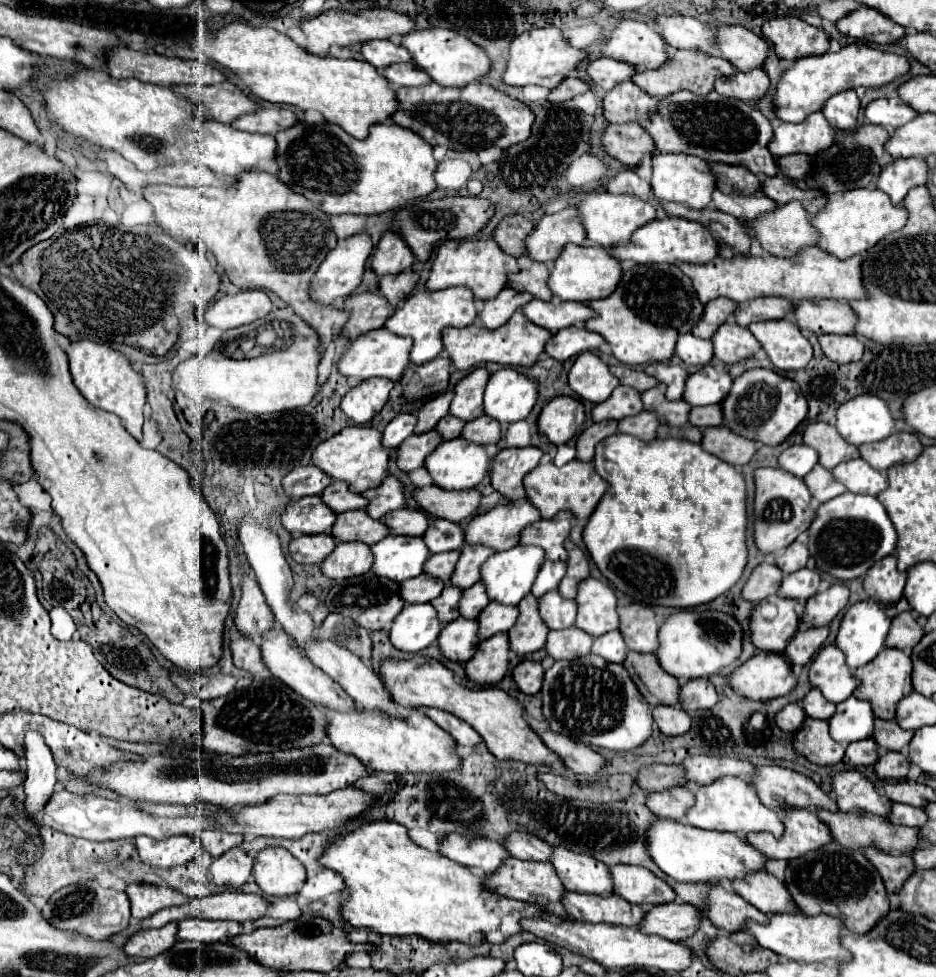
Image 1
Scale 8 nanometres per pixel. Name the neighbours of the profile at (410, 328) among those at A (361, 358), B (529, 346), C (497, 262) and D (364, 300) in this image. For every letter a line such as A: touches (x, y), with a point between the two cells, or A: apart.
A: touches (401, 336)
B: touches (452, 326)
C: touches (456, 286)
D: touches (389, 316)

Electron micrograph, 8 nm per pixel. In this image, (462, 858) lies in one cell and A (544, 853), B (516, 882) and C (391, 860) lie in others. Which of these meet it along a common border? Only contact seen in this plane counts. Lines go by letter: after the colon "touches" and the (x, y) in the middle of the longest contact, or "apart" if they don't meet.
A: touches (506, 849)
B: touches (498, 867)
C: touches (461, 864)

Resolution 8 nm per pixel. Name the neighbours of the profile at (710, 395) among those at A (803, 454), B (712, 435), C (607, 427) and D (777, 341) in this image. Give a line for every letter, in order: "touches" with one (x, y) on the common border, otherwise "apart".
A: apart
B: apart
C: apart
D: apart

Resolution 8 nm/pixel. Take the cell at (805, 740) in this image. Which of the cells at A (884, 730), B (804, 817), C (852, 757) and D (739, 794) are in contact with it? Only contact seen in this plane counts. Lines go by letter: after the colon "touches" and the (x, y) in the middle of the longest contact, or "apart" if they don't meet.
A: apart
B: apart
C: touches (844, 753)
D: apart

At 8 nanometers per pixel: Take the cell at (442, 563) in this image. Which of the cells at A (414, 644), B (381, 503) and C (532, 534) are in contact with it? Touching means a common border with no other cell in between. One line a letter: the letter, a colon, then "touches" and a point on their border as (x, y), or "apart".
A: apart
B: apart
C: apart

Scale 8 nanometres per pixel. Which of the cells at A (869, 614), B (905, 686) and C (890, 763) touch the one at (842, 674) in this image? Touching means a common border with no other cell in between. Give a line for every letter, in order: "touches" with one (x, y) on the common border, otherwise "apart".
A: touches (845, 657)
B: touches (855, 679)
C: apart

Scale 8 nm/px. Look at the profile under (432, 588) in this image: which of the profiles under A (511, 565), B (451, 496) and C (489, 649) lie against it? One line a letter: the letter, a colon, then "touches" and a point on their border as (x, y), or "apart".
A: apart
B: apart
C: apart

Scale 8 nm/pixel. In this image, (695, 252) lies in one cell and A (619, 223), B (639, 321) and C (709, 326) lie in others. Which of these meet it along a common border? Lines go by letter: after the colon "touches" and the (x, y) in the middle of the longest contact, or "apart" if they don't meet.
A: touches (635, 231)
B: touches (658, 262)
C: apart

